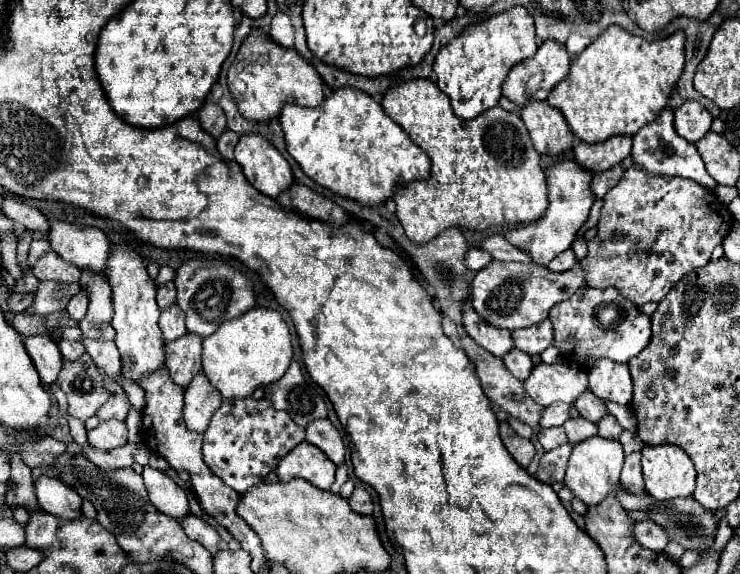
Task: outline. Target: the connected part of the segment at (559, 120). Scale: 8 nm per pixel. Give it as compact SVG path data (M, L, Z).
M547 101L531 103L521 109L521 119L531 135L533 147L541 155L561 155L573 149L573 133L563 115Z

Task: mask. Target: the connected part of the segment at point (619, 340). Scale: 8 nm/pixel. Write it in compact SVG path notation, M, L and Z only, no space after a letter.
M591 287L579 289L567 301L561 301L559 305L555 305L555 309L551 309L551 313L549 313L549 319L555 327L553 345L563 353L563 357L567 361L573 361L581 367L591 367L591 363L595 363L599 359L629 363L629 359L639 355L649 345L649 339L651 339L651 319L647 315L643 315L635 305L631 305L631 301L625 301L613 287L609 287L609 289L591 289Z

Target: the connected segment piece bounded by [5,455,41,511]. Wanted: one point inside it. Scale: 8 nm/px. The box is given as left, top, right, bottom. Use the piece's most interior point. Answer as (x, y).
(21, 493)

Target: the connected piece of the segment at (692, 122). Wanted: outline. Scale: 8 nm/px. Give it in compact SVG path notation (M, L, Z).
M685 101L675 111L675 131L679 137L695 143L711 129L711 115L709 111L697 101Z

